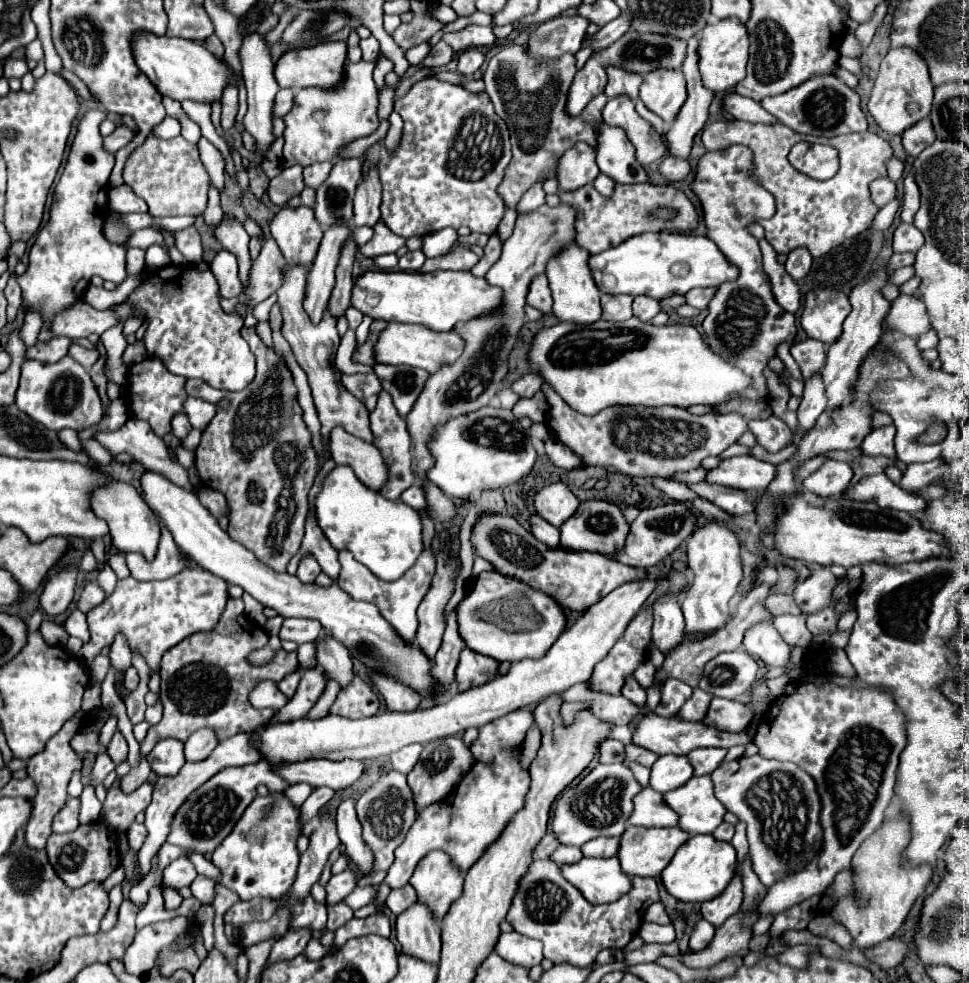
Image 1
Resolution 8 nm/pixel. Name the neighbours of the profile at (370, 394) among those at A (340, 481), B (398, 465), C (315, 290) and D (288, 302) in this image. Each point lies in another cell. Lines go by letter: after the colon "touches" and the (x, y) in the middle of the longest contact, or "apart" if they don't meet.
A: apart
B: touches (377, 401)
C: apart
D: touches (353, 395)

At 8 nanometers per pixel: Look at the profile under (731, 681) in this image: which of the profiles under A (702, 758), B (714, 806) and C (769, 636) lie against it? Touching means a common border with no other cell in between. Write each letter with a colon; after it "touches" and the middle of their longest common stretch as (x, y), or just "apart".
A: apart
B: apart
C: touches (750, 654)

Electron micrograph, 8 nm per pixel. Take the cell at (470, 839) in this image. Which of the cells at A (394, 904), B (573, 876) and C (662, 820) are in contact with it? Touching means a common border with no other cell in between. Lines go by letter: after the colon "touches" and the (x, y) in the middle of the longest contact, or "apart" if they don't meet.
A: touches (401, 886)
B: apart
C: apart

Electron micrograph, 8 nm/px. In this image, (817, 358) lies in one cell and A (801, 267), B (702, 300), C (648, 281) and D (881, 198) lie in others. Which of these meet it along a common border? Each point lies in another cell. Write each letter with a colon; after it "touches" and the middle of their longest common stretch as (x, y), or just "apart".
A: apart
B: apart
C: apart
D: apart

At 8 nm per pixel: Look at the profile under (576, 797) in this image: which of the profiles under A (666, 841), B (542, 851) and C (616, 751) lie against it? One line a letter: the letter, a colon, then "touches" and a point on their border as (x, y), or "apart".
A: touches (623, 830)
B: touches (556, 838)
C: touches (612, 763)

